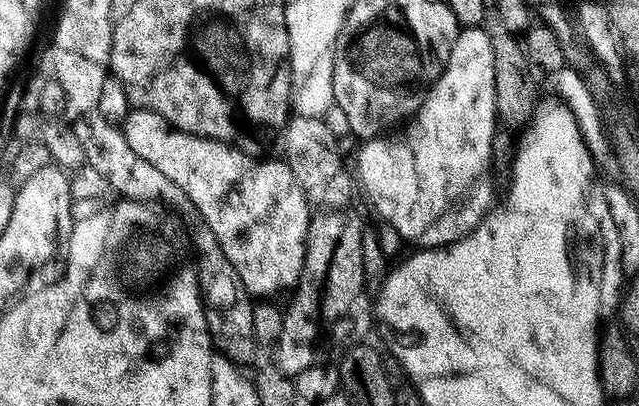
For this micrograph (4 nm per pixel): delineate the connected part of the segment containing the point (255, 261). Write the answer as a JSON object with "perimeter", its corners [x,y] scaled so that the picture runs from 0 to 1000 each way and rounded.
{"perimeter":[[[207,266],[188,303],[188,318],[207,374],[232,394],[232,404],[238,404],[238,414],[244,414],[254,431],[263,433],[263,443],[269,443],[269,453],[288,473],[293,500],[310,515],[316,534],[311,537],[315,554],[329,564],[332,581],[338,581],[358,648],[369,660],[382,709],[393,729],[404,739],[423,739],[435,729],[429,724],[459,717],[476,660],[488,507],[479,495],[469,443],[457,433],[457,414],[448,397],[435,389],[396,389],[354,350],[277,320],[263,296],[257,296],[257,286],[250,286],[250,276],[238,276],[232,266]]]}

